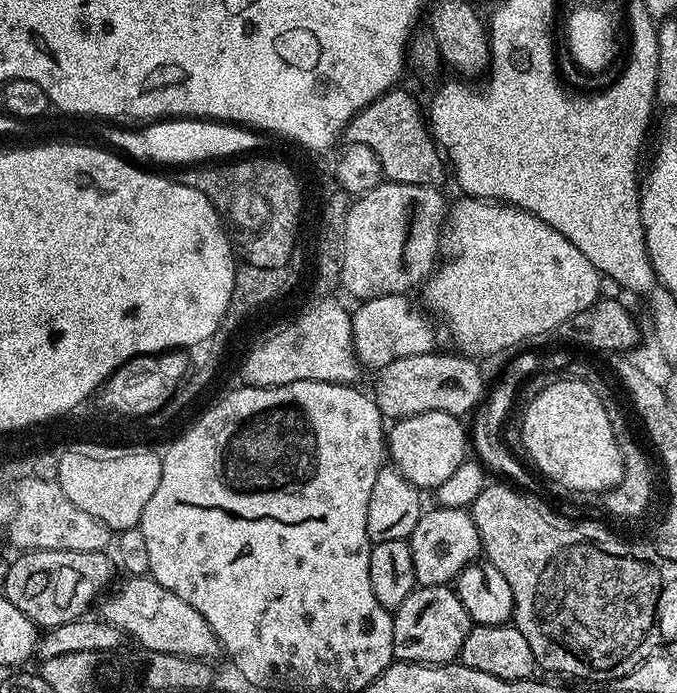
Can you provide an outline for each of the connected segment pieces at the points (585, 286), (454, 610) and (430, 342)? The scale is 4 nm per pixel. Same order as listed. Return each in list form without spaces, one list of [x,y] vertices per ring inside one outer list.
[[[460,198],[447,213],[442,252],[445,257],[448,255],[448,261],[445,264],[443,261],[423,285],[423,307],[444,323],[449,338],[456,343],[455,351],[469,358],[496,356],[523,340],[555,333],[561,324],[601,299],[600,271],[588,261],[586,254],[520,208],[491,200]]]
[[[443,584],[417,586],[394,610],[392,616],[392,654],[397,661],[425,665],[447,665],[460,655],[460,647],[470,631],[470,619],[463,603],[451,587]]]
[[[404,294],[370,298],[359,305],[357,312],[351,313],[352,349],[365,369],[379,370],[398,358],[437,351],[433,321],[419,307],[416,309],[408,299]]]

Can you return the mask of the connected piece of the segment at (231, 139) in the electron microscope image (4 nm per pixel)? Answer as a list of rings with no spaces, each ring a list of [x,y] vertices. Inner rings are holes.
[[[190,114],[184,120],[184,124],[178,124],[178,120],[174,120],[166,124],[150,122],[150,126],[136,126],[134,118],[126,118],[126,122],[110,122],[103,139],[113,149],[129,157],[137,156],[137,158],[132,157],[137,161],[157,160],[160,164],[180,164],[179,166],[196,166],[201,162],[216,162],[221,158],[235,157],[237,154],[248,154],[251,153],[248,152],[251,149],[256,150],[261,147],[258,138],[246,134],[236,122],[217,115],[212,115],[212,120],[198,122],[196,116]]]

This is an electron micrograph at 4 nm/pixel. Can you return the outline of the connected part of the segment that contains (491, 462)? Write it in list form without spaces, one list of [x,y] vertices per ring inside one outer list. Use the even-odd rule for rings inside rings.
[[[562,350],[544,355],[541,360],[534,354],[522,354],[516,357],[505,370],[500,380],[494,388],[489,389],[485,400],[473,411],[470,424],[470,446],[477,460],[484,465],[489,473],[496,473],[500,478],[506,479],[515,487],[523,491],[531,491],[535,486],[537,477],[533,471],[530,471],[520,464],[519,460],[513,456],[509,448],[502,442],[502,426],[512,408],[514,396],[518,386],[530,375],[532,375],[541,366],[542,369],[550,372],[563,371],[572,359],[571,353]]]

